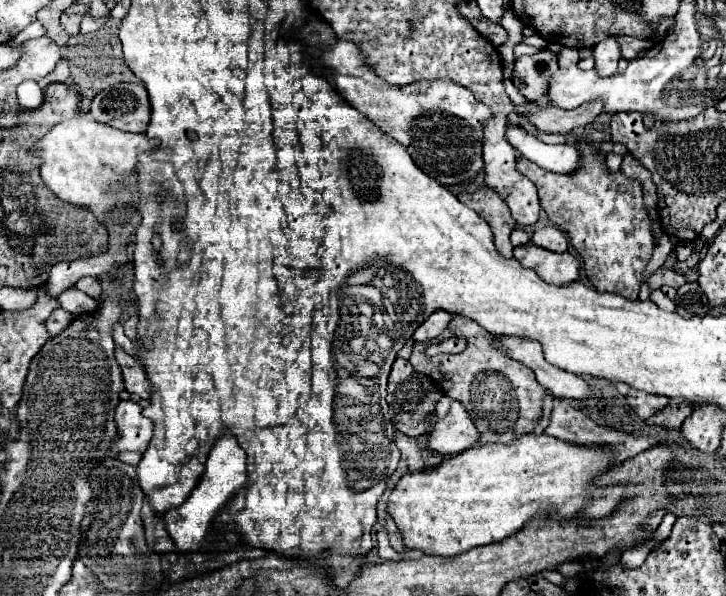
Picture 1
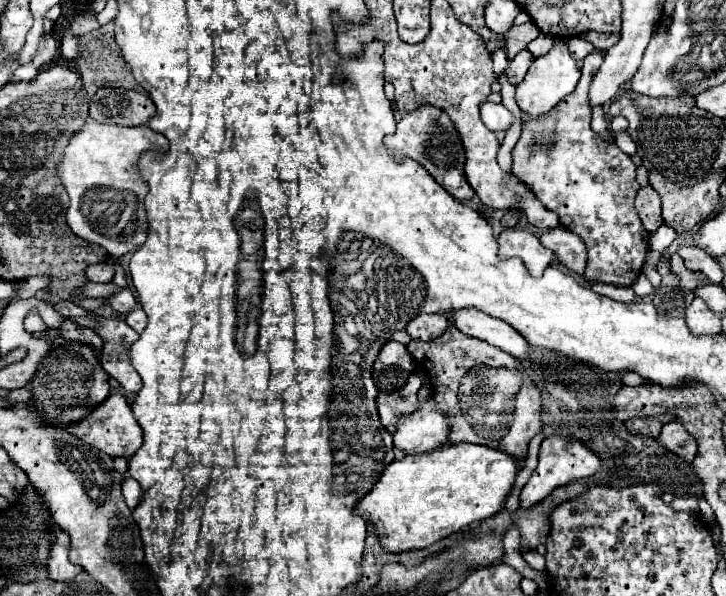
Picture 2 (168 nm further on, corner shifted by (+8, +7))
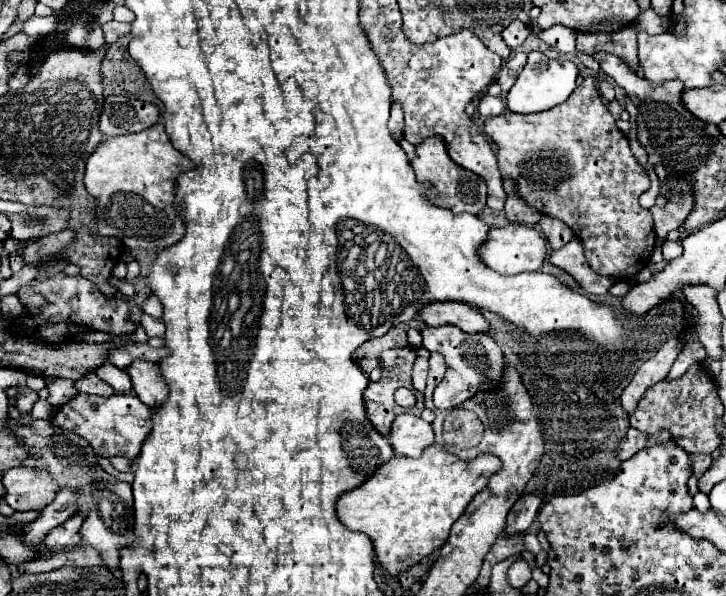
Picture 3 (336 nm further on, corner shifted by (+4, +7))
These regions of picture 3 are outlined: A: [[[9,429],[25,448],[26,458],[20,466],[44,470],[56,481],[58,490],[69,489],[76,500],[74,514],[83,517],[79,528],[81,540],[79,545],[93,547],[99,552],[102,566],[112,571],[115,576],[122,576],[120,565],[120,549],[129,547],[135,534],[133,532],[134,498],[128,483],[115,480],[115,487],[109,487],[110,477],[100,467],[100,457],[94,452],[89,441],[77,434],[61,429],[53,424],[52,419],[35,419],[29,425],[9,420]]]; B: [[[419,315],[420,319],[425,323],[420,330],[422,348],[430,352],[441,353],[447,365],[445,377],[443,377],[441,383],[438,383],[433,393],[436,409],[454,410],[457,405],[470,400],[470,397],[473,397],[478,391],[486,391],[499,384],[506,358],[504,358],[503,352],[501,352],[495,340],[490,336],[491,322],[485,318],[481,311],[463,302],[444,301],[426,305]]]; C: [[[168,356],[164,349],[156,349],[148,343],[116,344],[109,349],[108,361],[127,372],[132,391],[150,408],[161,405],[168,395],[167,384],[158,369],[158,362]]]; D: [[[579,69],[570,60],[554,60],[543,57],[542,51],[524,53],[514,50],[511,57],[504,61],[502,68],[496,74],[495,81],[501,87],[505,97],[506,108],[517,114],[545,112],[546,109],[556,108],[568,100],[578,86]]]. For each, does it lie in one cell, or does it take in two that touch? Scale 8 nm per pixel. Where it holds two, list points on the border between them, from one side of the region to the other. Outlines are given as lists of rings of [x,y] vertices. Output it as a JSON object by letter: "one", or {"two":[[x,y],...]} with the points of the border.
{"A":"one","B":{"two":[[425,325],[442,326],[444,324],[454,324],[465,332],[489,334]]},"C":{"two":[[157,364],[151,360],[137,357],[123,369]]},"D":{"two":[[528,55],[524,66],[505,95]]}}

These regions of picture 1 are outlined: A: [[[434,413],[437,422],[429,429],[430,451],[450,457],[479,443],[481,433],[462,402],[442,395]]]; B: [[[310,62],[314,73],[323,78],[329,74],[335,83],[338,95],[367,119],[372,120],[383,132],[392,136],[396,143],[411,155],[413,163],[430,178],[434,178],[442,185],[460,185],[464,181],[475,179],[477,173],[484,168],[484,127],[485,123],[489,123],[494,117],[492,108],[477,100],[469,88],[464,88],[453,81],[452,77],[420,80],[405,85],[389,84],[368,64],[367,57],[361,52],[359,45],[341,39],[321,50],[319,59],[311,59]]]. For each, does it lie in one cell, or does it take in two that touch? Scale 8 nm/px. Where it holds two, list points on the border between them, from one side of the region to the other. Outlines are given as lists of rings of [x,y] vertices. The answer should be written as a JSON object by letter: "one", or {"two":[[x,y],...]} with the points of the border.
{"A":"one","B":"one"}

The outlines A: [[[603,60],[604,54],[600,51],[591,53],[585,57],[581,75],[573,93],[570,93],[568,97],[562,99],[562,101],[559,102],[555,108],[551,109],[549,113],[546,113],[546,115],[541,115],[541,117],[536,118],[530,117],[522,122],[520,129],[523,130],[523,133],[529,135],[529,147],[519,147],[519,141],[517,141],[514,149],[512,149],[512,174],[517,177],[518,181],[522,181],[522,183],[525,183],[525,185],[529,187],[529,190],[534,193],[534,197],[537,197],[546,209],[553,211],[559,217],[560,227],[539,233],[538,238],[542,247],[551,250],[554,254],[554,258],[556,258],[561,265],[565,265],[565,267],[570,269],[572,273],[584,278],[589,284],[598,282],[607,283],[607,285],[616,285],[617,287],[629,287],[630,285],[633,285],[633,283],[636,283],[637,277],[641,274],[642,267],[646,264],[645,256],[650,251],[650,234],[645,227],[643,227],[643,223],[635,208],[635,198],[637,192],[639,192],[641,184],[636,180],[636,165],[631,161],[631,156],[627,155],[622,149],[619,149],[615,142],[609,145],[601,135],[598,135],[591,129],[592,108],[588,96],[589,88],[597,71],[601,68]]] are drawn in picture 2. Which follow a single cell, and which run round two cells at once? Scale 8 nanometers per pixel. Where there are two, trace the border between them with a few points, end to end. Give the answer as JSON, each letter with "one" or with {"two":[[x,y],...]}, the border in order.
{"A":{"two":[[560,227],[568,228],[584,243],[587,254],[584,277]]}}

